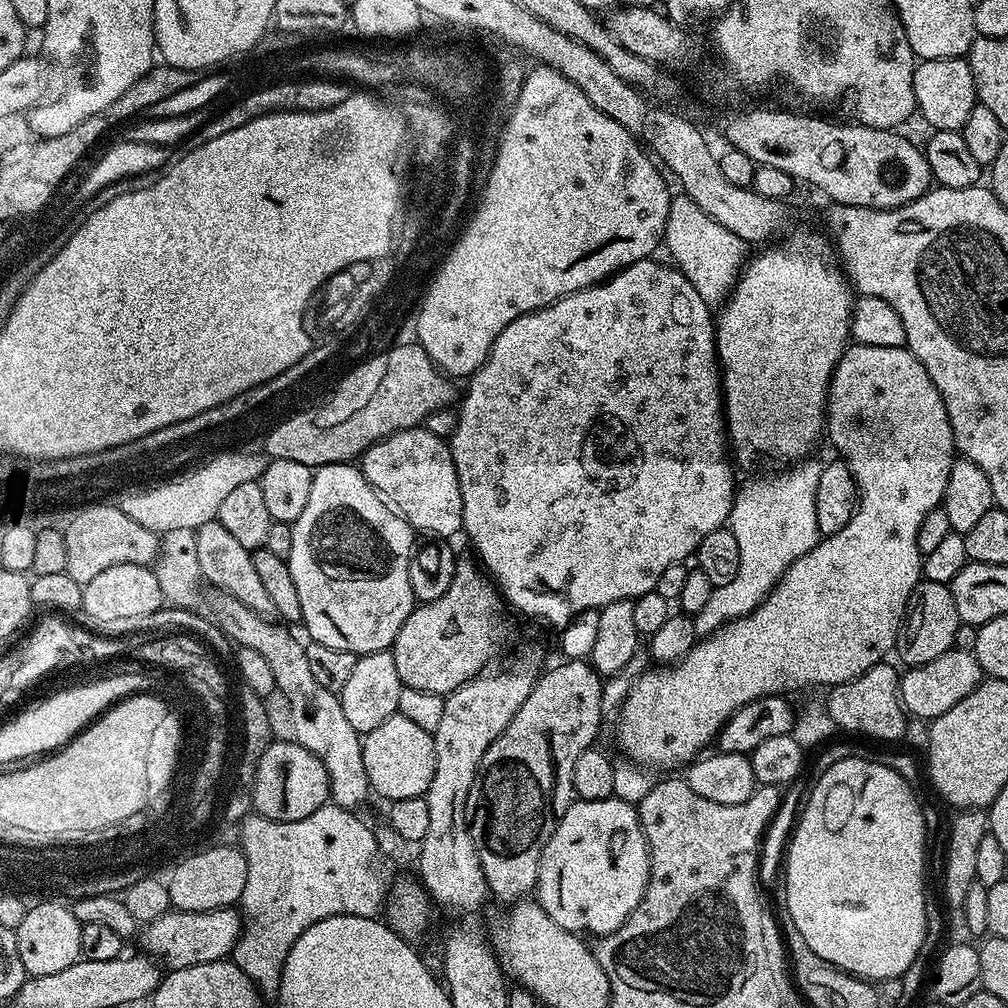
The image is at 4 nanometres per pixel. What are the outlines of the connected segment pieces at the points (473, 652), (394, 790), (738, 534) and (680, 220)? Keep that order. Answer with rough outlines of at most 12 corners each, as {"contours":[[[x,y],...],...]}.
{"contours":[[[457,559],[390,651],[401,685],[447,697],[504,640],[502,597]],[[397,714],[363,733],[368,786],[391,802],[427,793],[433,733]],[[821,461],[739,489],[738,574],[695,613],[715,632],[754,611],[819,544]],[[673,195],[662,241],[710,306],[723,305],[746,241]]]}

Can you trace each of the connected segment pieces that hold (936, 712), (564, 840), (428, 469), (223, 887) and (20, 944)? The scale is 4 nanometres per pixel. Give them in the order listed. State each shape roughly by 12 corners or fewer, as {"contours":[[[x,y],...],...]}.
{"contours":[[[952,647],[900,678],[909,717],[931,722],[982,683],[975,655]],[[573,799],[535,891],[566,930],[618,930],[644,897],[635,803]],[[426,427],[371,444],[358,467],[417,533],[464,527],[449,441]],[[224,842],[193,851],[166,876],[182,912],[236,906],[246,858]],[[56,898],[15,929],[29,977],[81,959],[82,923]]]}

